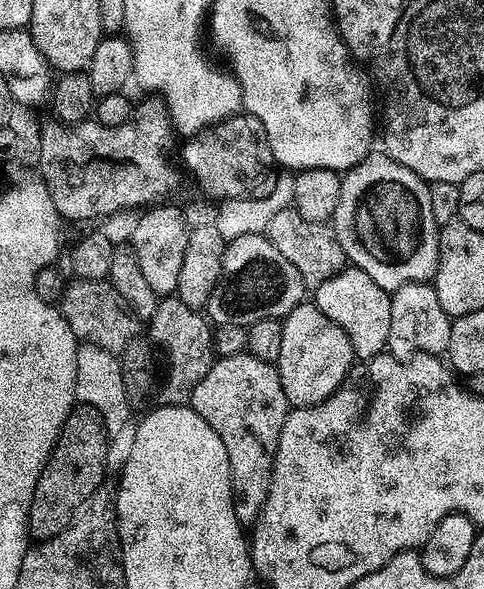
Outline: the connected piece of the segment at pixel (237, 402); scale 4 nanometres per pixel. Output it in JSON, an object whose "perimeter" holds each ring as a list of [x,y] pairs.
{"perimeter":[[[247,351],[218,356],[211,371],[199,379],[188,404],[201,416],[203,423],[219,435],[231,463],[235,515],[242,527],[251,527],[263,511],[263,503],[267,503],[279,435],[291,408],[287,395],[283,395],[276,364],[255,359],[255,355]]]}

